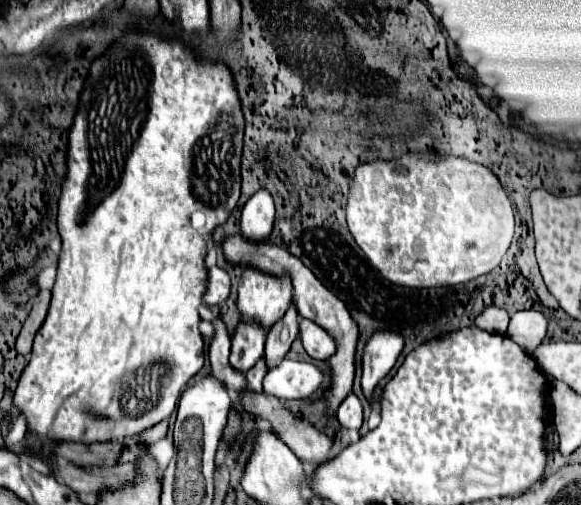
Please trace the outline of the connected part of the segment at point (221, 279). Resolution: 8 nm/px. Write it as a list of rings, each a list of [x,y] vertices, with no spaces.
[[[209,267],[209,279],[207,279],[207,291],[203,301],[207,305],[219,305],[223,301],[227,301],[231,291],[231,281],[229,281],[229,273],[221,267]]]

